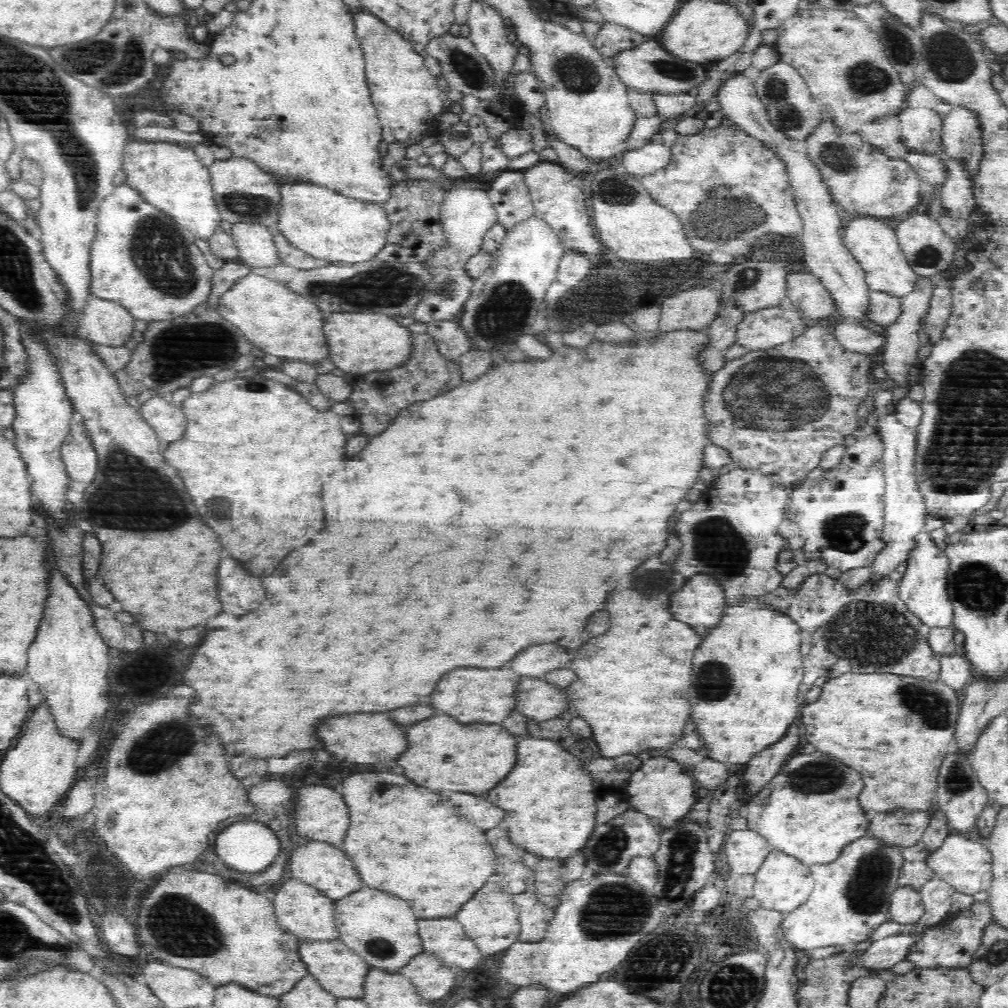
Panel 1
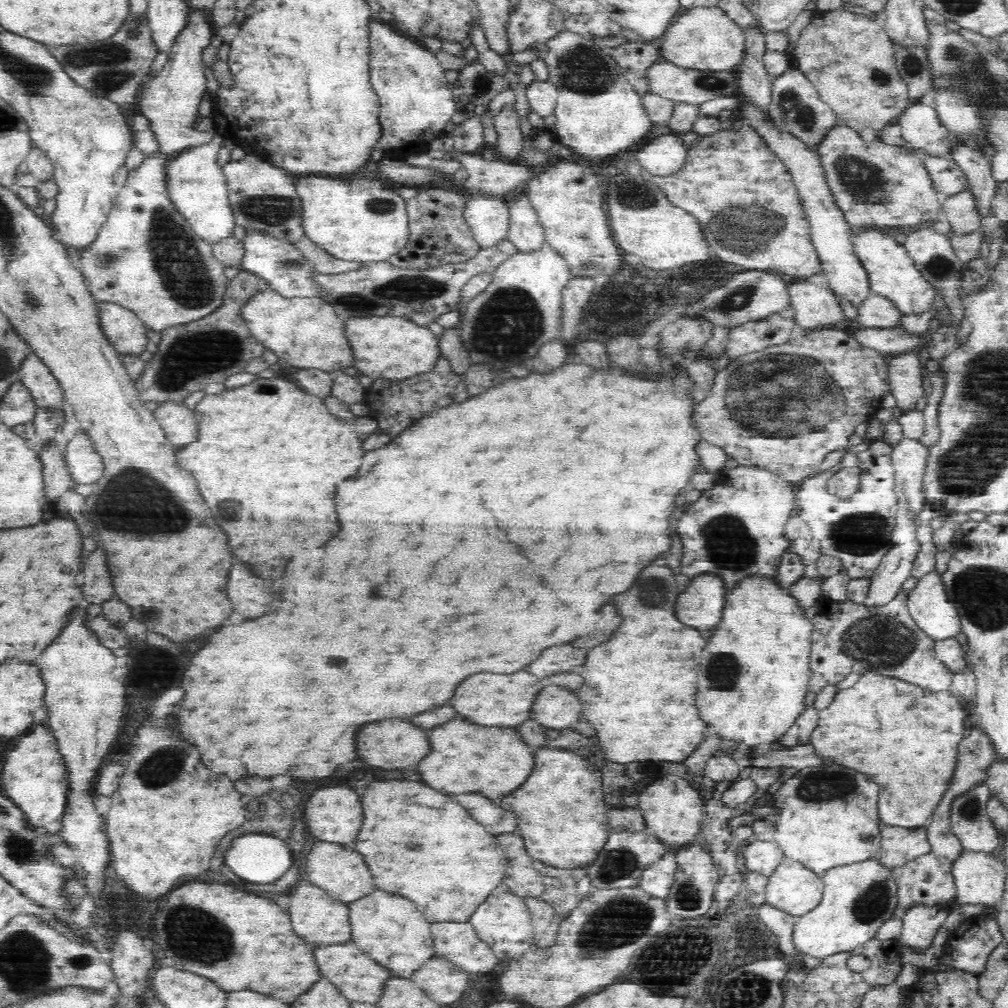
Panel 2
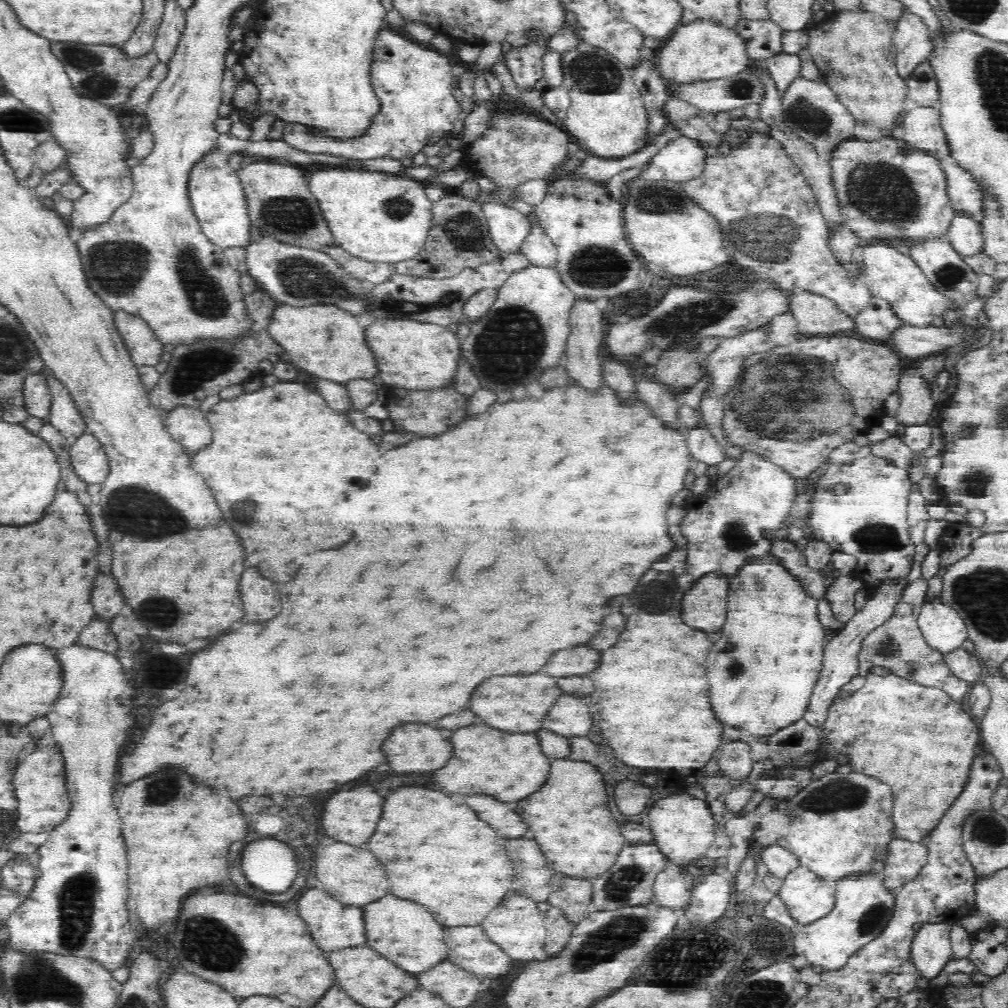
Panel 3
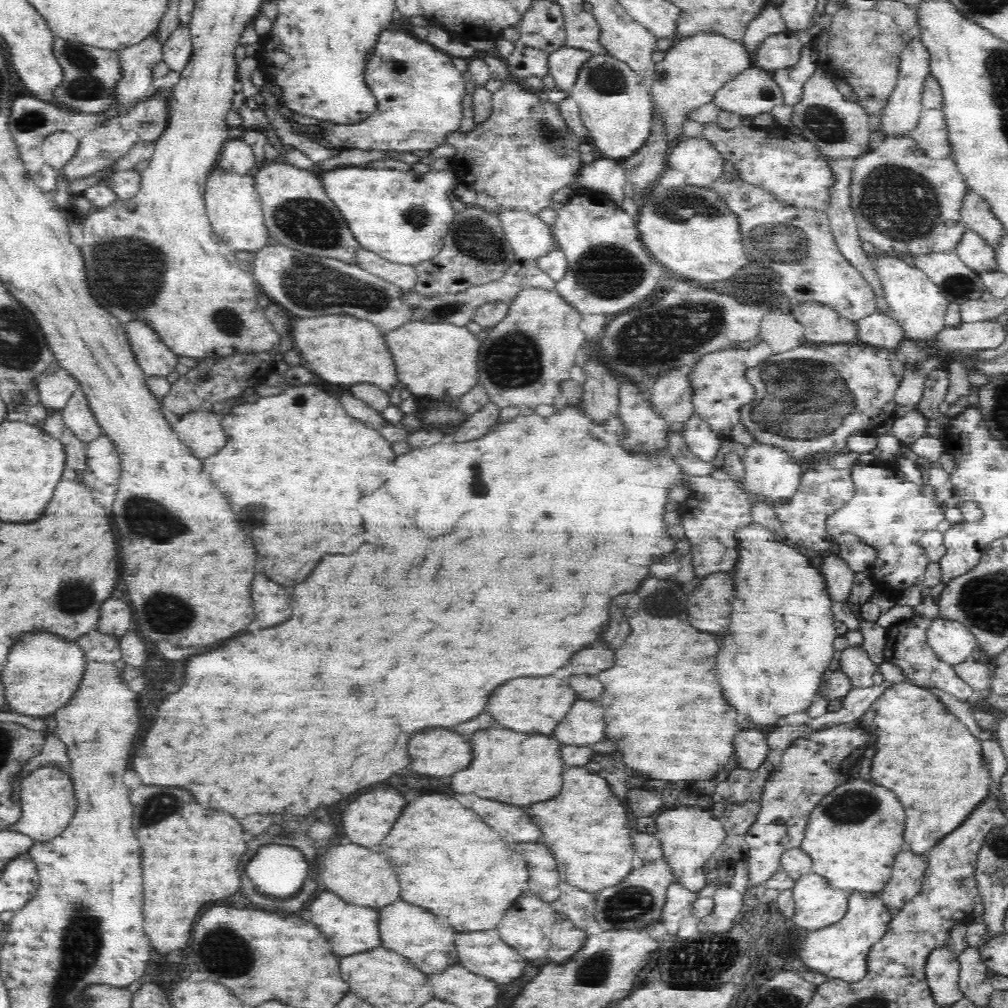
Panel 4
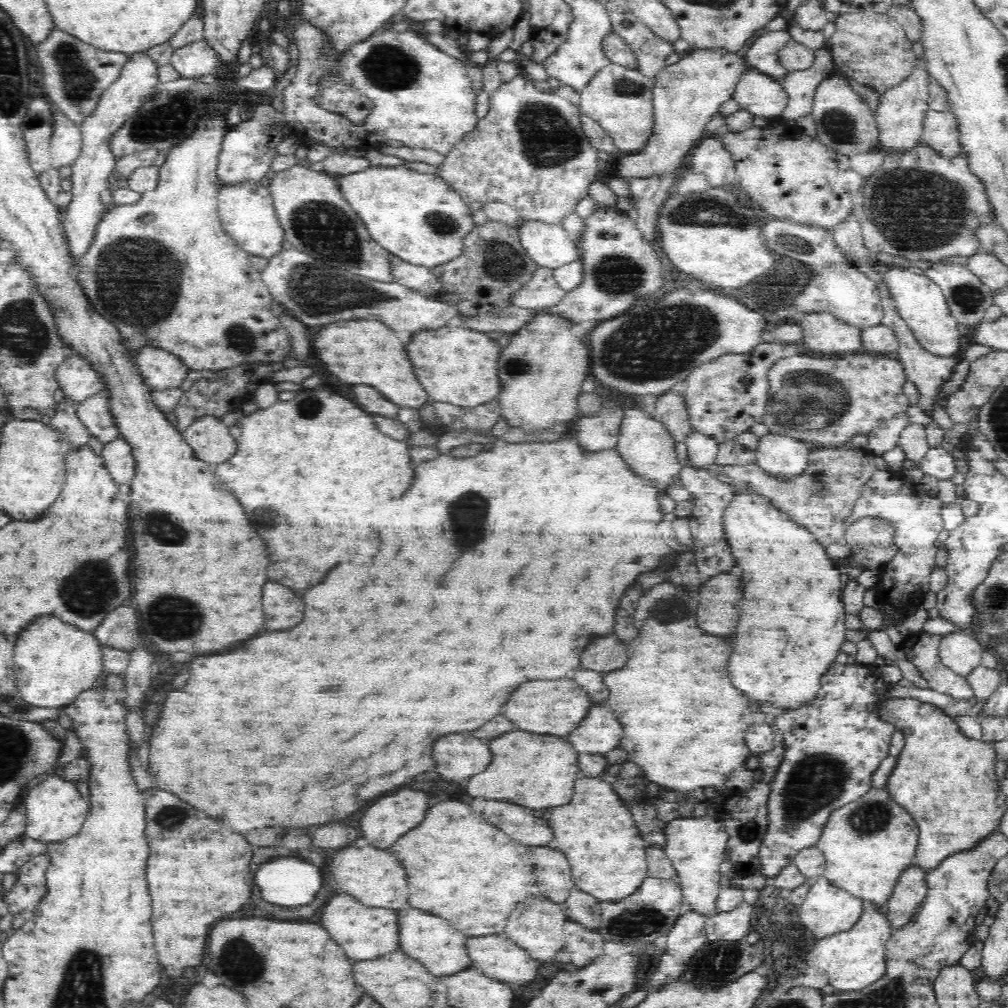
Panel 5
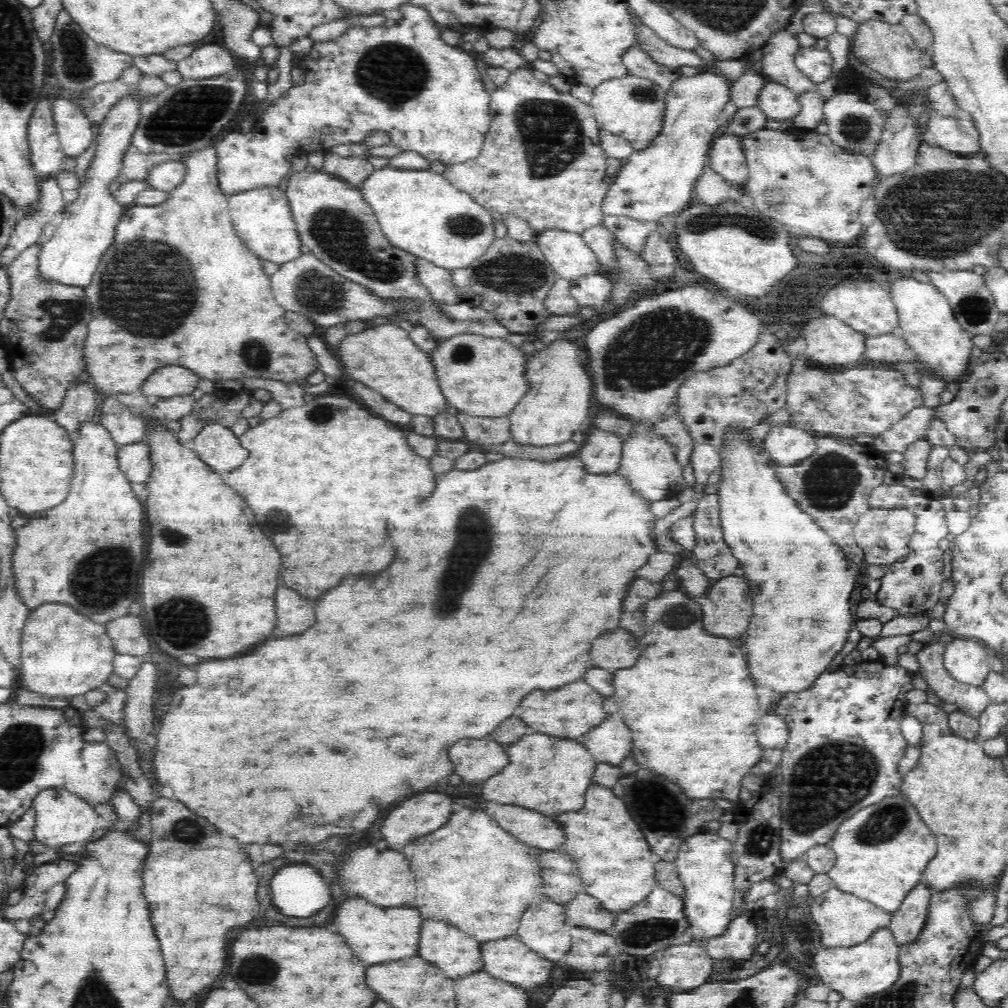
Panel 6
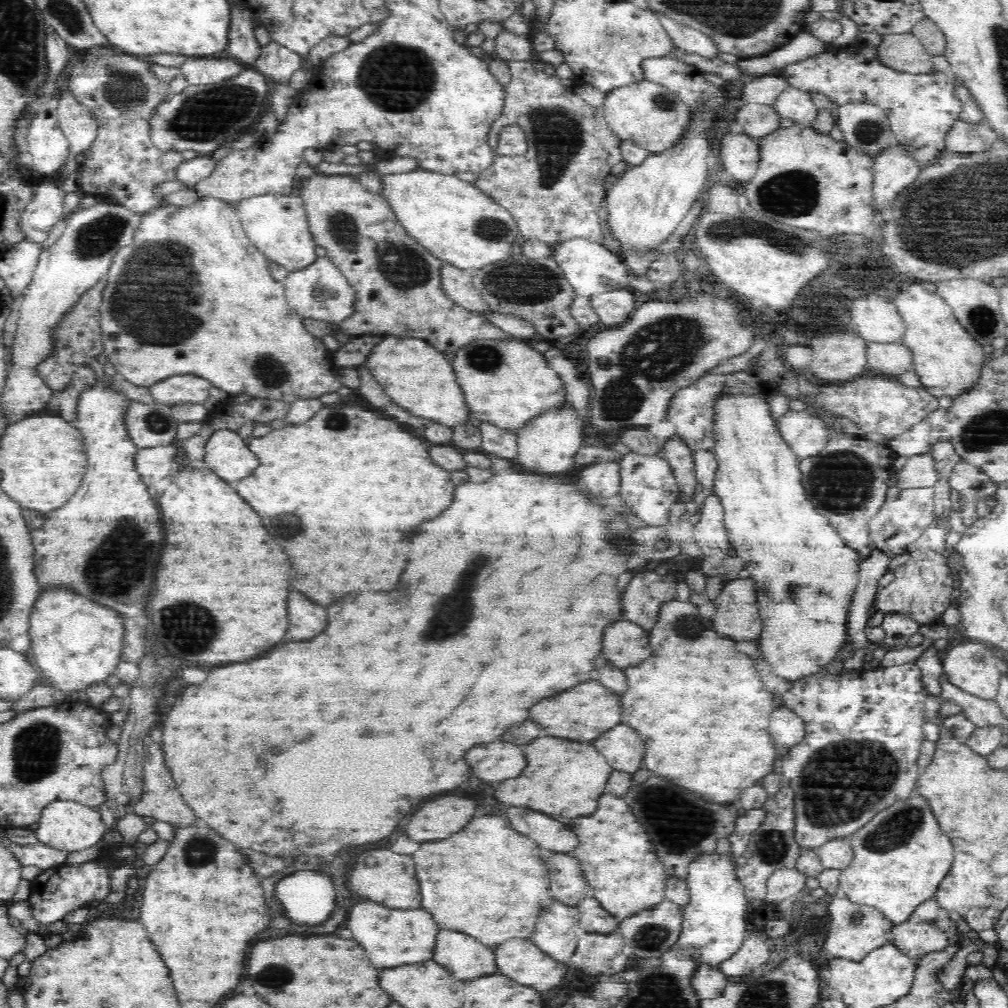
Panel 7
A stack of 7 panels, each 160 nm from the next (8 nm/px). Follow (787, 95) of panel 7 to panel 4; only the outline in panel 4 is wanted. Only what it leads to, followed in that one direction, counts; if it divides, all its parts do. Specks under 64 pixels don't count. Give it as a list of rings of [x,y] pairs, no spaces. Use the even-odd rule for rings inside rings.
[[[753,66],[718,88],[711,103],[720,111],[754,117],[784,104],[782,100],[782,91],[771,73]]]

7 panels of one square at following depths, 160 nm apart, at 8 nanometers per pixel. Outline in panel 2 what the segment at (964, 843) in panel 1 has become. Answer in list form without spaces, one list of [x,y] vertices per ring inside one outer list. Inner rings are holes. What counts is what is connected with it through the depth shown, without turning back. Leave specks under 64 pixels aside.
[[[960,850],[949,864],[960,904],[994,906],[1003,892],[1006,880],[1003,861],[986,851]]]

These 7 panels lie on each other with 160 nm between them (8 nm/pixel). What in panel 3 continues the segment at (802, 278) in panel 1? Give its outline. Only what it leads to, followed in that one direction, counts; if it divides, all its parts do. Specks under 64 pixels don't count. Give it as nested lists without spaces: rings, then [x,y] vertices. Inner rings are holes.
[[[806,291],[791,292],[788,296],[789,311],[796,319],[800,338],[838,335],[855,328],[854,319],[826,296]]]

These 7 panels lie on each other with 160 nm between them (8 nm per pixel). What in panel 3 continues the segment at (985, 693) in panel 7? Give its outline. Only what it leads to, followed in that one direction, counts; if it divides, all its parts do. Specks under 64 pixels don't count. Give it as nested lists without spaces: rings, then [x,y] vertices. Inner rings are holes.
[[[940,597],[932,598],[919,605],[917,625],[925,641],[942,654],[958,648],[969,638],[967,626],[958,611],[942,603]]]

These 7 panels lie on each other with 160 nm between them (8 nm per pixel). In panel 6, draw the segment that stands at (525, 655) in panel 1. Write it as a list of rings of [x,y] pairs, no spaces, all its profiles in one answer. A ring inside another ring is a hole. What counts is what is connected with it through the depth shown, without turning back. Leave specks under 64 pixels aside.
[[[624,630],[602,634],[594,640],[590,660],[594,666],[611,672],[630,668],[636,664],[638,658],[637,640],[638,638],[632,637],[628,632],[624,634]]]

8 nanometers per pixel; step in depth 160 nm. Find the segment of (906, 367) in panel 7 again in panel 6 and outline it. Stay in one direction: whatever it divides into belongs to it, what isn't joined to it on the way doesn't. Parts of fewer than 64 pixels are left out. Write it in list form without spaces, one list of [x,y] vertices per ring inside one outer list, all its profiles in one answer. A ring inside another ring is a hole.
[[[899,332],[880,334],[880,336],[865,336],[865,361],[884,363],[894,366],[900,361],[908,361],[911,351]]]

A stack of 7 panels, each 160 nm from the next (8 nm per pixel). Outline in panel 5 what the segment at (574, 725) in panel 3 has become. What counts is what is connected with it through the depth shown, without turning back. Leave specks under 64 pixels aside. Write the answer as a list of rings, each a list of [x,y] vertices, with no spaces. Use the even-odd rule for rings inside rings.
[[[592,704],[585,717],[564,736],[564,740],[572,745],[576,753],[606,755],[620,747],[622,733],[622,726],[610,707]]]

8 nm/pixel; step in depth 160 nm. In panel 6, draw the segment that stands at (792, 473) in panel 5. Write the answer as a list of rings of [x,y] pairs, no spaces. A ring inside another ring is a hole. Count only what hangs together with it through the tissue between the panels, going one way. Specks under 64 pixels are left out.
[[[786,423],[770,427],[763,448],[770,460],[778,466],[792,467],[814,454],[817,436],[801,428],[790,428]]]

